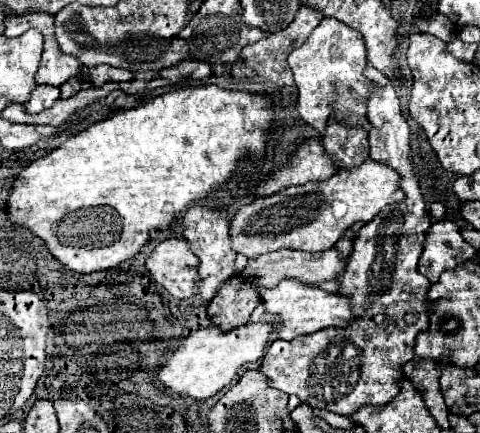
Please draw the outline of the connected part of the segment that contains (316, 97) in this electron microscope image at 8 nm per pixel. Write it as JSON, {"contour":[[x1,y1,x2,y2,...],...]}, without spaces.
{"contour":[[324,18,308,40,290,52,288,64,298,88,298,112,306,124,324,132,328,118,336,116,336,120,346,126,370,130,366,120,366,98,372,90,372,82,362,74,366,68,366,44,350,26,336,18]]}

